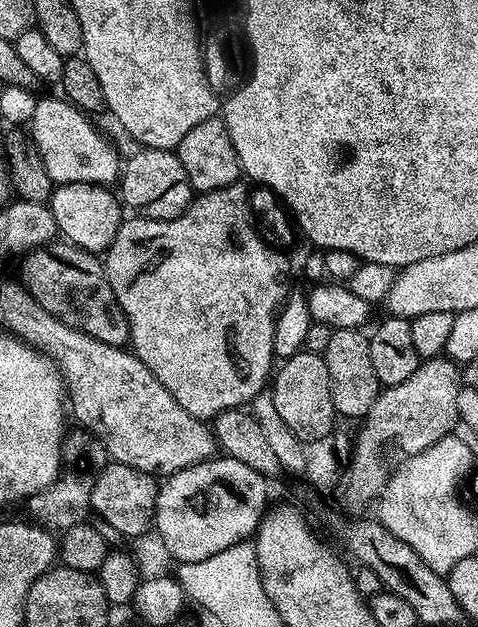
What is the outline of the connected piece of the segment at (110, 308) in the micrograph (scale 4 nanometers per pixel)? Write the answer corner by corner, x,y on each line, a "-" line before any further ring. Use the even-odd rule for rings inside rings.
52,242
35,246
22,257
23,277
28,294
49,314
79,332
89,334
114,348
123,348
131,327
109,286
100,257
70,242

